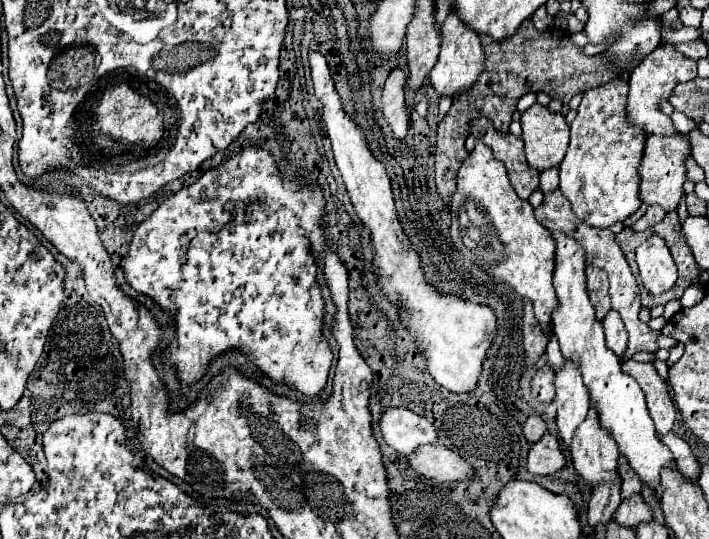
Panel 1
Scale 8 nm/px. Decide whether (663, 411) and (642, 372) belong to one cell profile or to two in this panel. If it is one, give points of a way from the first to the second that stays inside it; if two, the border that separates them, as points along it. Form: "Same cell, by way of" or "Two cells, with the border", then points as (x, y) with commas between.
Same cell, by way of (658, 389)

